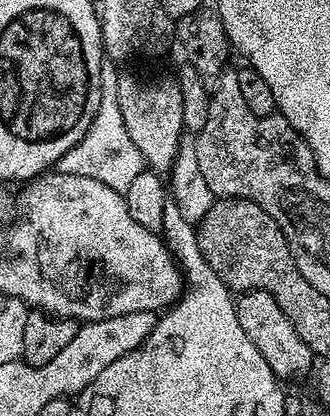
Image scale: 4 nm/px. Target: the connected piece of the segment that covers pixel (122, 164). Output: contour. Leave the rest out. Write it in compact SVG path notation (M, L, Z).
M104 62L101 69L101 105L97 105L97 117L93 117L93 125L89 125L85 137L81 137L81 141L77 141L69 153L59 158L57 167L69 175L93 177L93 181L101 181L101 185L109 185L109 189L123 193L133 182L133 177L145 170L145 164L142 153L137 145L133 145L129 129L125 129L125 121L121 117L121 105L117 101L121 75L115 71L118 71L116 64Z

